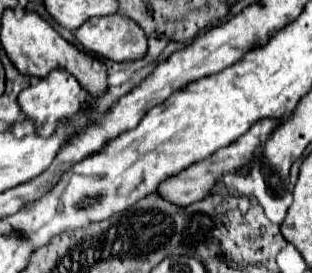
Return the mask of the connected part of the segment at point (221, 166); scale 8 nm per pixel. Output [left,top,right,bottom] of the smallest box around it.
[158,118,276,206]

